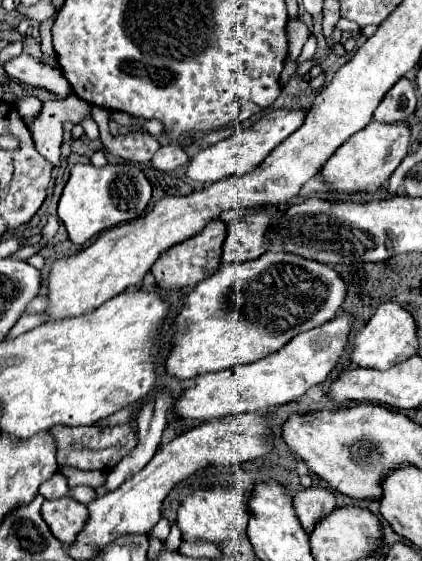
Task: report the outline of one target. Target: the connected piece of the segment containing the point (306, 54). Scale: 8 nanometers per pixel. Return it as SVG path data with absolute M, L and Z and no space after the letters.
M310 36L308 38L308 42L304 44L304 48L302 48L302 54L298 56L298 66L300 64L304 64L306 60L310 60L312 56L314 56L314 52L316 52L316 38L314 36Z

